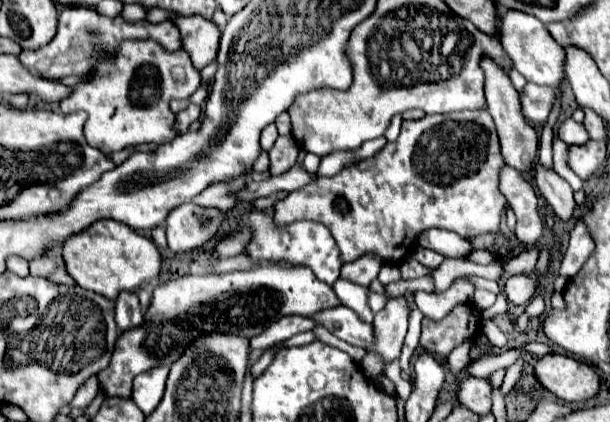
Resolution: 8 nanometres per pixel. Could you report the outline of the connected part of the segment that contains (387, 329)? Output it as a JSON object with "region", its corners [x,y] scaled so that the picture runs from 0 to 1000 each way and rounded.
{"region":[[[664,704],[651,709],[634,709],[634,723],[615,742],[615,794],[618,813],[605,832],[618,832],[631,860],[644,855],[657,836],[661,803],[667,794],[667,770],[670,770],[670,723]]]}

